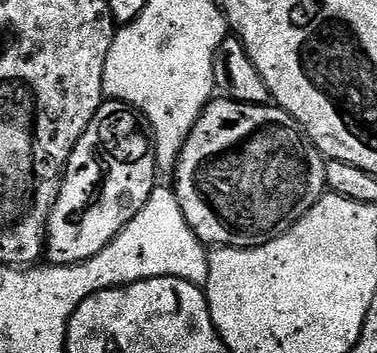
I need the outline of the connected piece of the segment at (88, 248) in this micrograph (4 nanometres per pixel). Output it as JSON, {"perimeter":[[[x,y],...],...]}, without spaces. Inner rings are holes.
{"perimeter":[[[105,100],[78,139],[60,182],[60,193],[56,197],[54,207],[48,213],[47,260],[53,265],[73,265],[98,255],[98,251],[109,245],[118,235],[118,231],[122,231],[122,227],[126,227],[126,223],[130,223],[130,219],[134,219],[138,211],[142,211],[142,207],[150,199],[152,190],[157,188],[156,177],[158,178],[158,170],[154,145],[137,110],[122,101]]]}

